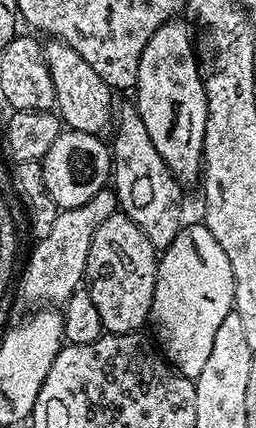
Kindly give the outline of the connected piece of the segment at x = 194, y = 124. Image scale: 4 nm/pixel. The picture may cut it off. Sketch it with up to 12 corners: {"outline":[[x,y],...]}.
{"outline":[[174,17],[145,45],[133,103],[180,184],[203,170],[207,94]]}

